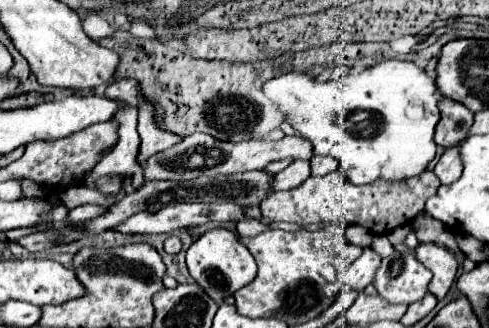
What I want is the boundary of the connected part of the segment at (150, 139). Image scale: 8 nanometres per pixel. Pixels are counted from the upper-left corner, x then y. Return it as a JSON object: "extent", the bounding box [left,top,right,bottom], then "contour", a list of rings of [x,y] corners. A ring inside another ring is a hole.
{"extent":[138,94,184,165],"contour":[[[140,94],[140,104],[138,104],[138,134],[142,140],[140,154],[138,154],[140,165],[152,154],[170,148],[184,138],[184,136],[178,136],[174,132],[162,130],[154,118],[154,112],[156,112],[154,106],[144,101],[144,96]]]}

